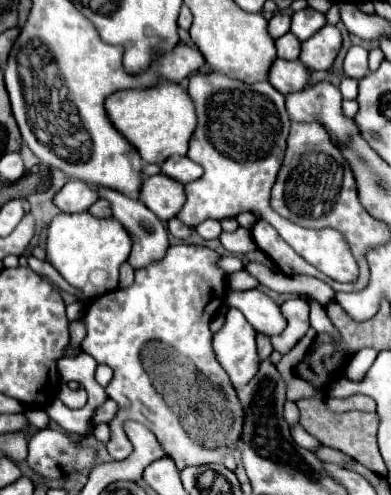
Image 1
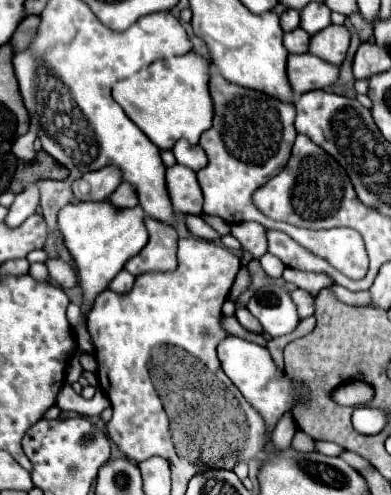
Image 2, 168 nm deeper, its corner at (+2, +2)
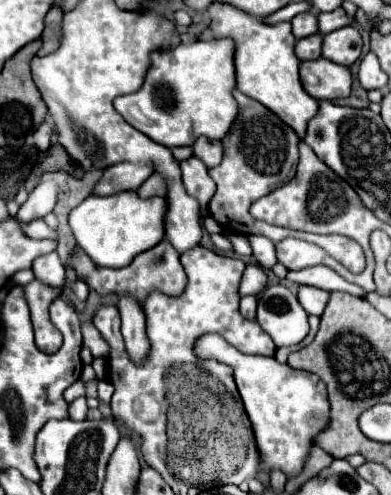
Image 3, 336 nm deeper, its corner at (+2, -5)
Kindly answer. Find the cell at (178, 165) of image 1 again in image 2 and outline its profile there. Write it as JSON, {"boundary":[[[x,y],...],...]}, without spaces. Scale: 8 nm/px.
{"boundary":[[[180,140],[180,142],[172,148],[172,152],[174,152],[174,158],[176,158],[178,164],[188,166],[188,168],[194,170],[194,172],[198,172],[200,168],[204,168],[204,166],[208,164],[206,154],[202,152],[202,148],[190,146],[190,144],[186,144],[186,140]]]}

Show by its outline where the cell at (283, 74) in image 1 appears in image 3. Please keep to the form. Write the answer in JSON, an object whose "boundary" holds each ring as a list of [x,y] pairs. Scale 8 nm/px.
{"boundary":[[[328,59],[304,61],[300,65],[300,79],[304,89],[316,99],[348,97],[352,89],[350,69]]]}

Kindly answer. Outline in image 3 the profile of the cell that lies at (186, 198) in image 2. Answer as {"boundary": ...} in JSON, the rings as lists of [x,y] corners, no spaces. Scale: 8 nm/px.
{"boundary":[[[190,157],[180,163],[182,181],[186,191],[200,201],[200,207],[206,207],[216,191],[214,179],[208,175],[208,167],[198,157]]]}

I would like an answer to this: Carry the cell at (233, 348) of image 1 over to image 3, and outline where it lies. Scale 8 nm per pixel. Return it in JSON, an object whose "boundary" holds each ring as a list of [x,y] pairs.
{"boundary":[[[216,333],[198,337],[194,343],[194,355],[198,359],[216,359],[234,367],[234,379],[254,429],[260,453],[260,471],[270,473],[272,469],[280,469],[288,479],[296,477],[310,455],[314,437],[330,423],[330,403],[322,379],[310,371],[298,371],[290,365],[282,365],[274,357],[244,355]]]}

